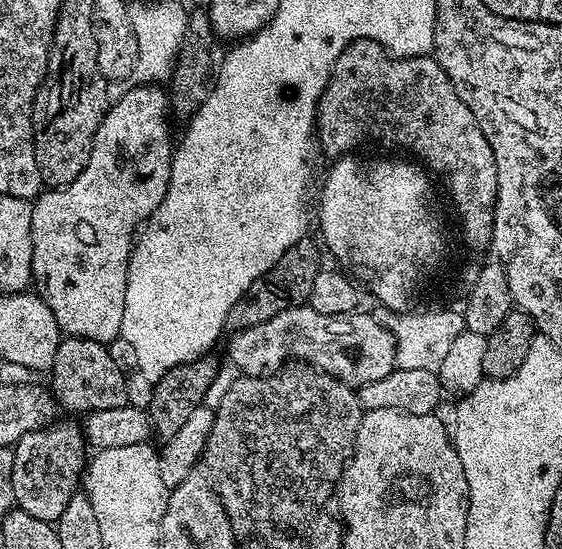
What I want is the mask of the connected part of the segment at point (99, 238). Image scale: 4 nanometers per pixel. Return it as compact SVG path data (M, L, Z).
M132 86L104 113L82 174L65 188L41 191L31 201L32 280L44 284L43 300L53 312L61 333L106 345L120 336L122 310L126 306L128 260L132 257L134 237L154 210L158 210L162 198L166 198L172 177L174 136L172 140L168 120L164 117L170 112L170 96L160 88L163 87Z

